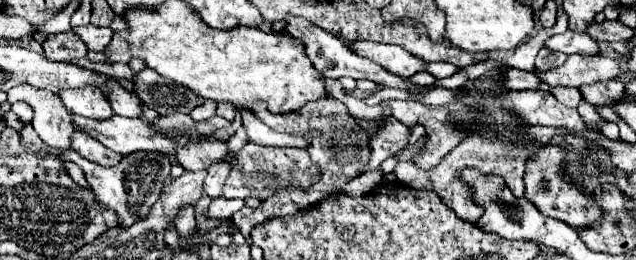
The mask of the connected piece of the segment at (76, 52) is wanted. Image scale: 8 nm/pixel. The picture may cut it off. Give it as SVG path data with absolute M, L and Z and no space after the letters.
M74 31L46 35L42 49L44 49L44 55L54 61L74 61L74 59L86 57L88 53L88 47L78 35L74 35Z

